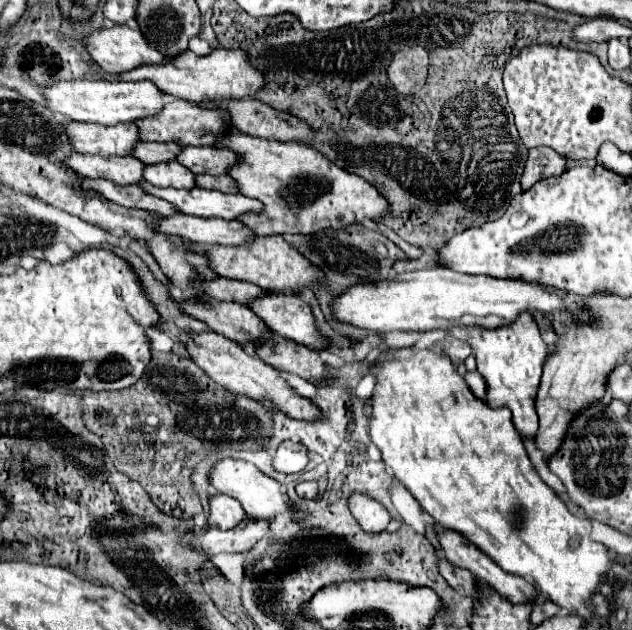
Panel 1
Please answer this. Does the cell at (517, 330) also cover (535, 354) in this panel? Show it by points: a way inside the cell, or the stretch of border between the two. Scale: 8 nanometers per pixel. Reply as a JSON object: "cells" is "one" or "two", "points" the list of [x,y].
{"cells":"one","points":[[535,345]]}

